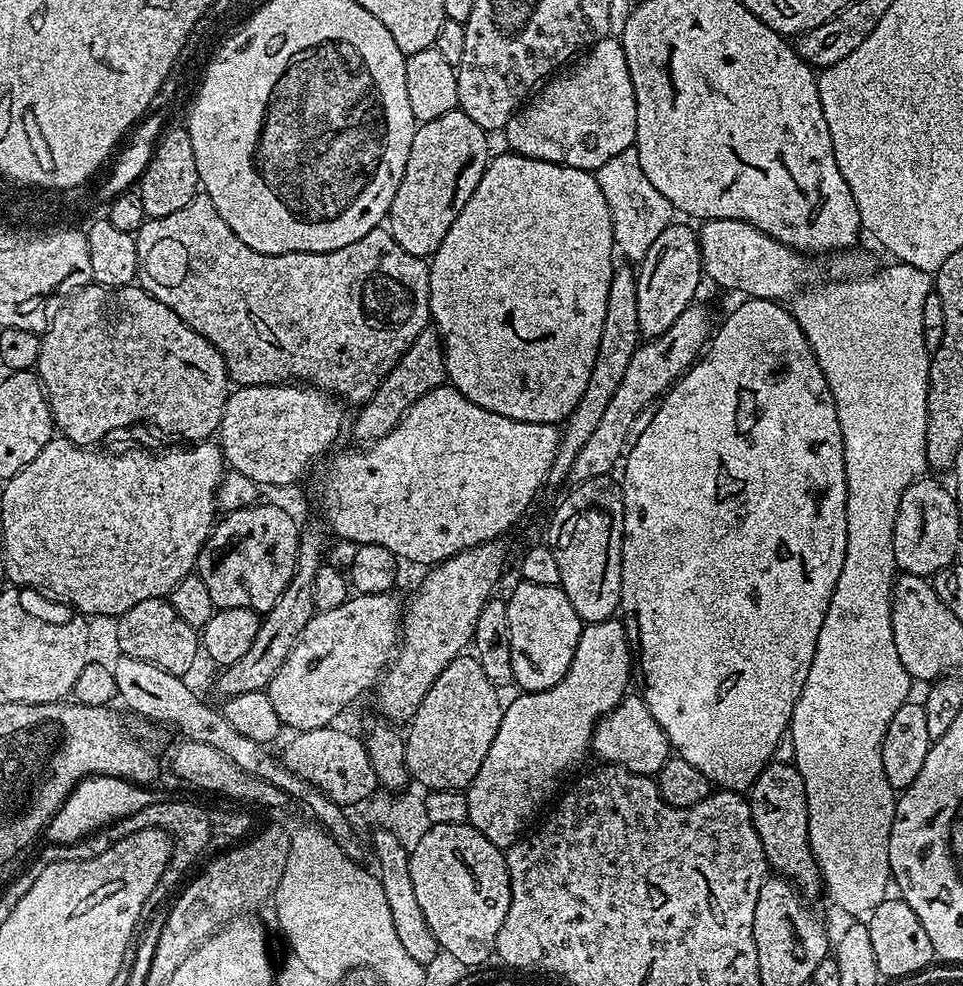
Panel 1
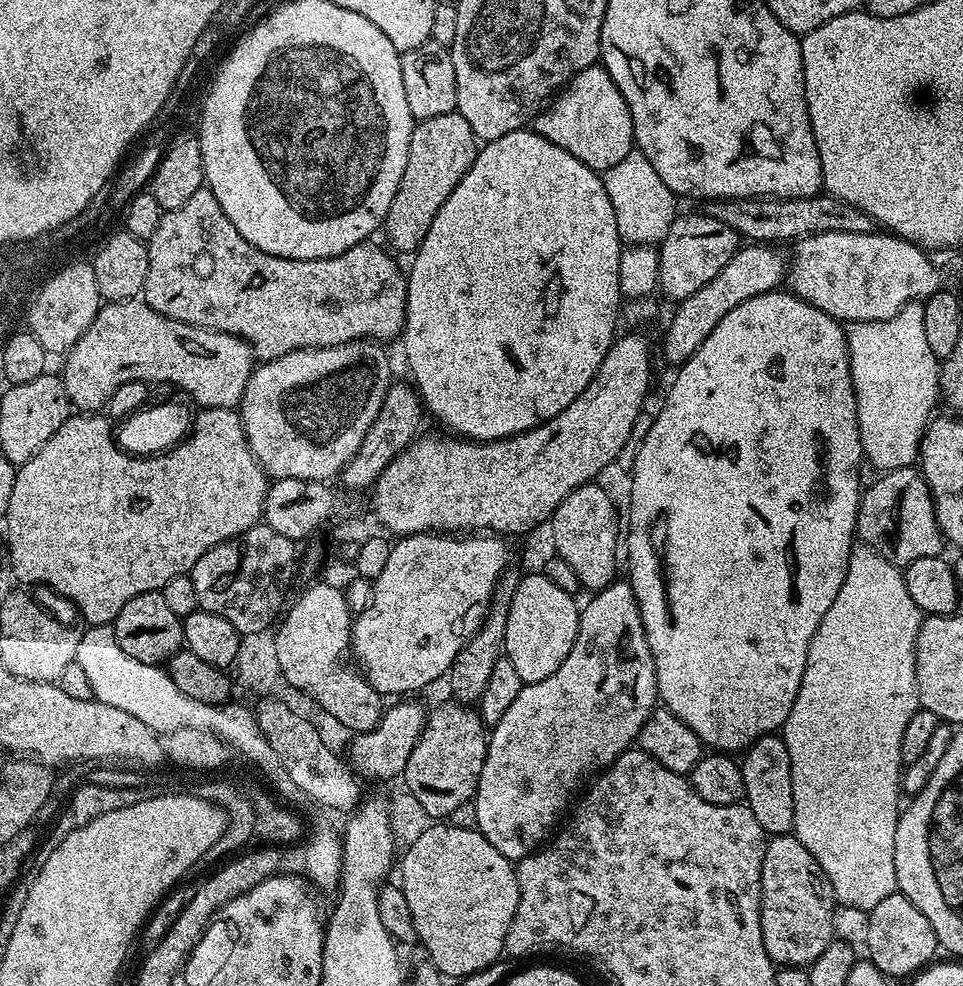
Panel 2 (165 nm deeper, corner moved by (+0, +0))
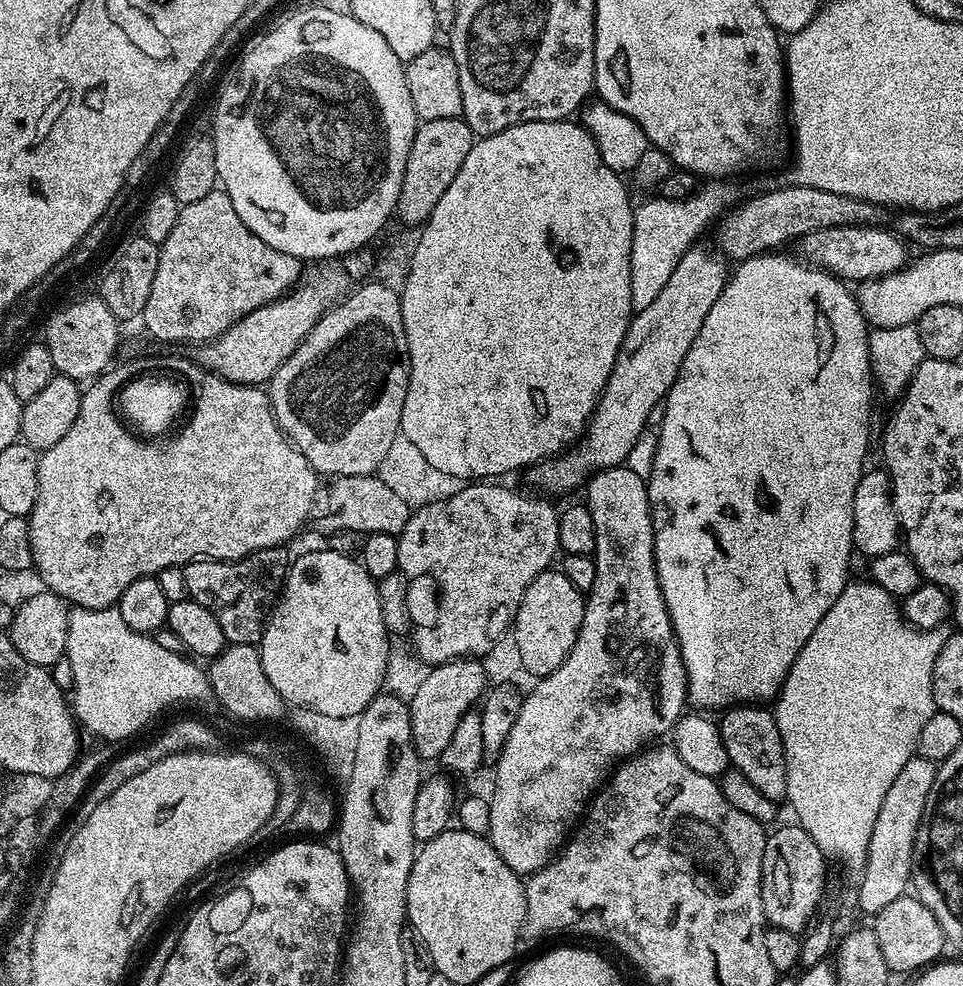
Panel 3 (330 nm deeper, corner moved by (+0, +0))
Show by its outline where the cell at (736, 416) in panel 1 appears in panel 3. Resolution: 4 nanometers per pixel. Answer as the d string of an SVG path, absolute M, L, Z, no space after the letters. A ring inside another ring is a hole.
M761 254L752 256L748 260L739 261L735 265L734 271L729 275L728 283L724 285L722 294L718 294L718 302L714 302L714 306L710 306L710 314L706 314L706 322L702 322L702 330L698 330L698 338L694 338L694 346L690 346L686 358L682 358L678 378L674 378L668 395L663 401L662 413L664 412L664 417L661 418L660 426L658 426L657 453L654 454L653 458L653 470L646 479L650 510L652 511L652 525L656 531L654 534L654 562L656 563L658 582L662 590L662 598L668 607L672 629L676 632L676 641L680 643L682 662L688 675L688 699L700 710L712 710L708 708L727 710L741 704L759 705L761 702L768 702L776 697L780 693L785 678L790 674L790 666L794 666L794 658L798 658L802 646L806 646L806 642L810 642L810 634L814 634L818 622L822 622L822 618L826 618L826 610L830 610L830 606L834 606L834 602L838 602L838 594L842 594L842 590L850 582L848 563L851 562L852 556L854 557L854 545L852 543L854 502L852 499L854 498L854 490L858 490L860 477L866 471L864 459L868 456L868 439L872 436L872 388L874 392L874 377L872 374L872 359L868 349L870 325L864 319L857 293L853 289L851 292L848 289L851 287L841 280L839 276L834 276L825 269L809 266L799 259L797 259L798 261L791 260L788 256L780 255L784 254Z

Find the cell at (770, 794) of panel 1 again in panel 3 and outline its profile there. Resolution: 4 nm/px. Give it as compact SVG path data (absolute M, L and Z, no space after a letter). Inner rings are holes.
M741 704L733 706L719 717L722 744L726 746L731 767L736 768L751 784L766 794L766 798L780 802L787 797L786 790L786 758L782 746L782 734L778 730L778 722L771 711L764 706Z

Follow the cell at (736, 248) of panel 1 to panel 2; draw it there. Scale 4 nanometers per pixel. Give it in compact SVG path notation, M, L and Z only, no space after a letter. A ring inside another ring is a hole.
M875 230L868 233L814 233L795 241L792 256L790 252L790 263L788 265L788 275L786 277L787 287L792 295L802 298L806 302L810 302L810 306L814 306L818 310L822 310L826 314L830 314L835 320L847 322L848 324L857 324L858 322L878 322L879 320L889 320L894 318L894 314L898 314L898 310L902 310L902 306L913 302L923 301L925 298L932 296L938 291L941 291L940 272L934 265L928 261L929 253L925 249L919 248L916 244L911 244L909 240L904 240L902 237L895 234L889 234L884 230Z

